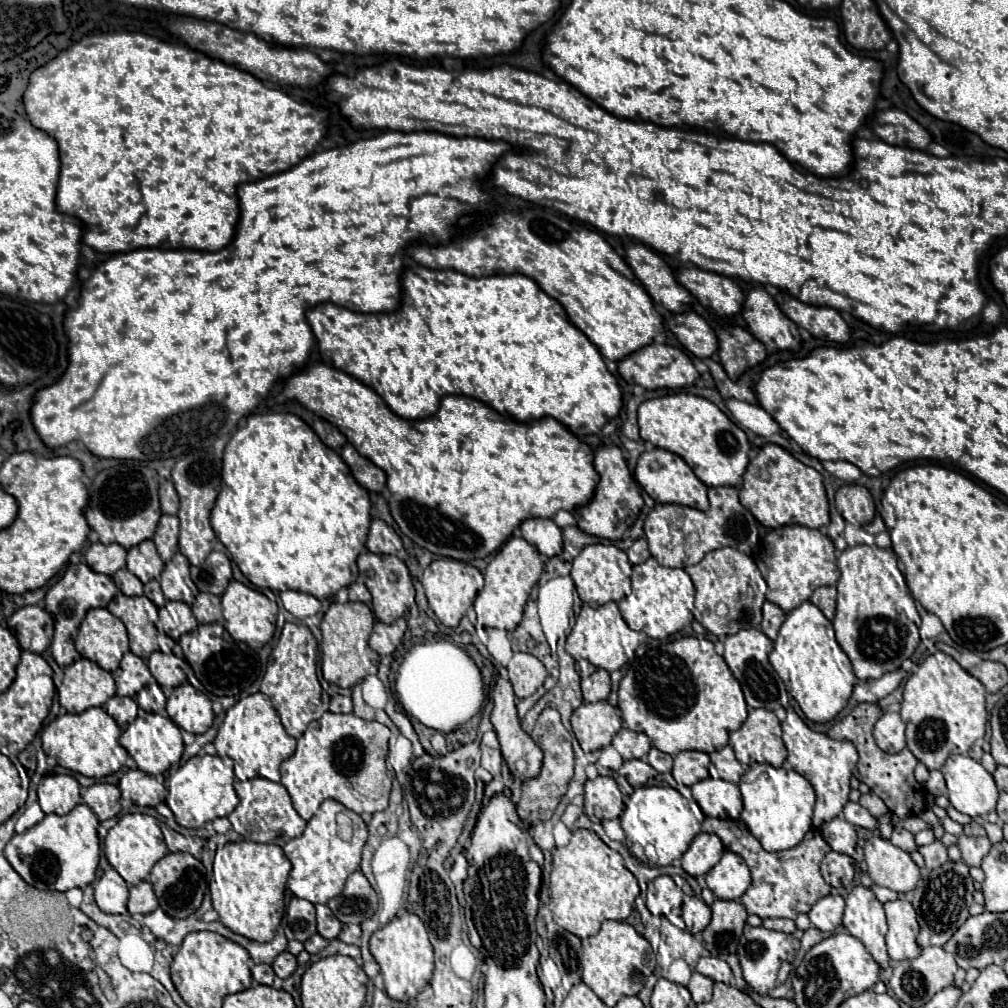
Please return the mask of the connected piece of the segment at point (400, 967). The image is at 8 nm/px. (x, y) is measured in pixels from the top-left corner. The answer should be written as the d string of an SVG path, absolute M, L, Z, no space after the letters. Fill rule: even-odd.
M400 910L386 926L378 928L370 938L370 952L374 960L380 966L380 972L384 976L384 988L386 994L394 1000L412 1000L416 994L428 984L432 970L434 970L434 958L432 958L432 944L428 940L424 922L408 910Z

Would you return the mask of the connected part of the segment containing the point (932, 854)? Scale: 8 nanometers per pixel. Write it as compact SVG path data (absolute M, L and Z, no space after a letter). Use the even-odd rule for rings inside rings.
M936 840L936 842L932 842L932 844L928 844L928 846L920 846L918 848L918 852L924 856L924 860L926 860L926 868L938 868L938 866L942 866L944 862L948 862L948 856L946 856L946 848L942 846L942 842L940 840Z

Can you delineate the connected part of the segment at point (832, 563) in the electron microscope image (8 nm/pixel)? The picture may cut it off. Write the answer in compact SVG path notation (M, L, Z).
M788 524L770 530L764 538L760 560L756 560L756 564L768 584L766 600L780 606L786 614L808 600L818 586L834 586L840 578L832 540L820 530L812 530L800 524Z

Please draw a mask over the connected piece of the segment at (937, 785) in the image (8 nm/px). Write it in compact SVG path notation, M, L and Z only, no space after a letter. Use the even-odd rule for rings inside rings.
M930 770L930 778L926 782L926 788L932 794L946 794L946 786L944 786L944 776L940 770Z

